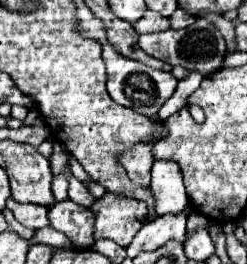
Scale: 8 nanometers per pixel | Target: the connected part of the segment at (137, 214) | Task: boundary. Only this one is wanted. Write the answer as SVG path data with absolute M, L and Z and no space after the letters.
M104 195L90 205L90 211L96 215L94 239L112 239L120 247L128 247L148 219L144 201L124 199L120 195Z

